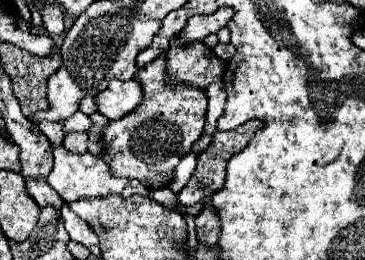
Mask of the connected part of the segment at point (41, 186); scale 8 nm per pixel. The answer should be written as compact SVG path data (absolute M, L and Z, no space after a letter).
M26 179L26 193L30 197L34 197L34 201L40 205L40 207L46 207L46 205L58 205L58 209L64 205L62 197L58 197L58 193L54 193L54 189L50 189L50 183L46 179L40 179L40 181L34 181L34 179Z

